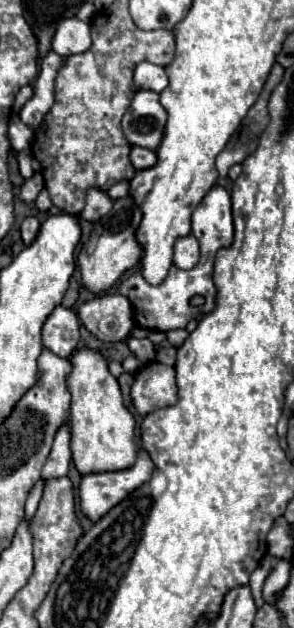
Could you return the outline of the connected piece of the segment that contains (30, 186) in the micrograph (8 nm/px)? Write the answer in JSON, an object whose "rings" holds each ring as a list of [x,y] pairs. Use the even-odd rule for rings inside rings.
{"rings":[[[36,172],[30,180],[26,180],[26,182],[22,184],[22,188],[20,188],[20,200],[24,200],[24,202],[34,202],[36,196],[38,196],[38,192],[40,192],[42,188],[44,188],[42,174]]]}

